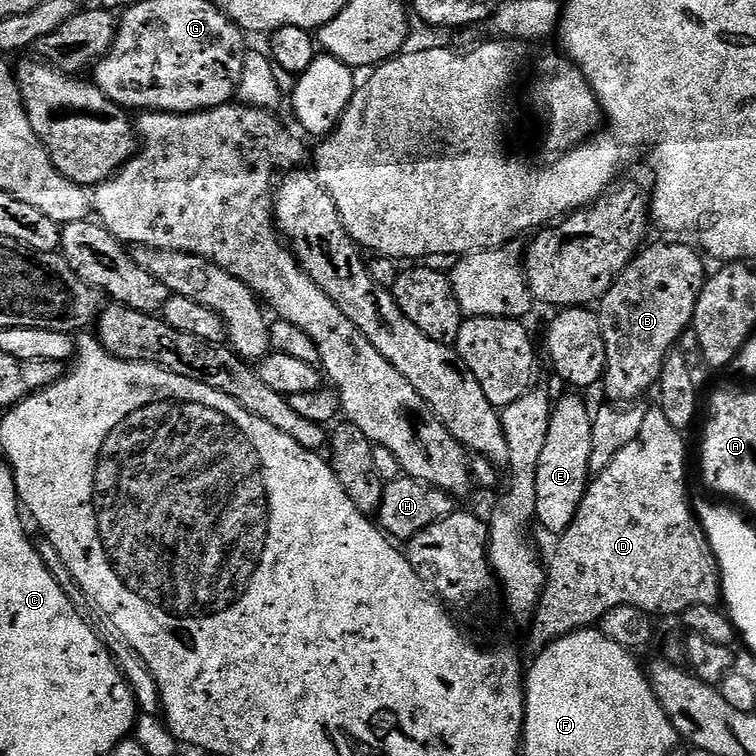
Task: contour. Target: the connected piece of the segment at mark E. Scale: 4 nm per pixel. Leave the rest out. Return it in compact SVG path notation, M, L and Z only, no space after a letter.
M568 394L555 401L552 417L549 420L549 433L546 446L543 447L542 458L538 461L536 489L535 523L541 524L548 532L561 534L578 514L578 506L582 502L584 492L590 483L590 442L592 441L592 417L584 405L583 395Z

